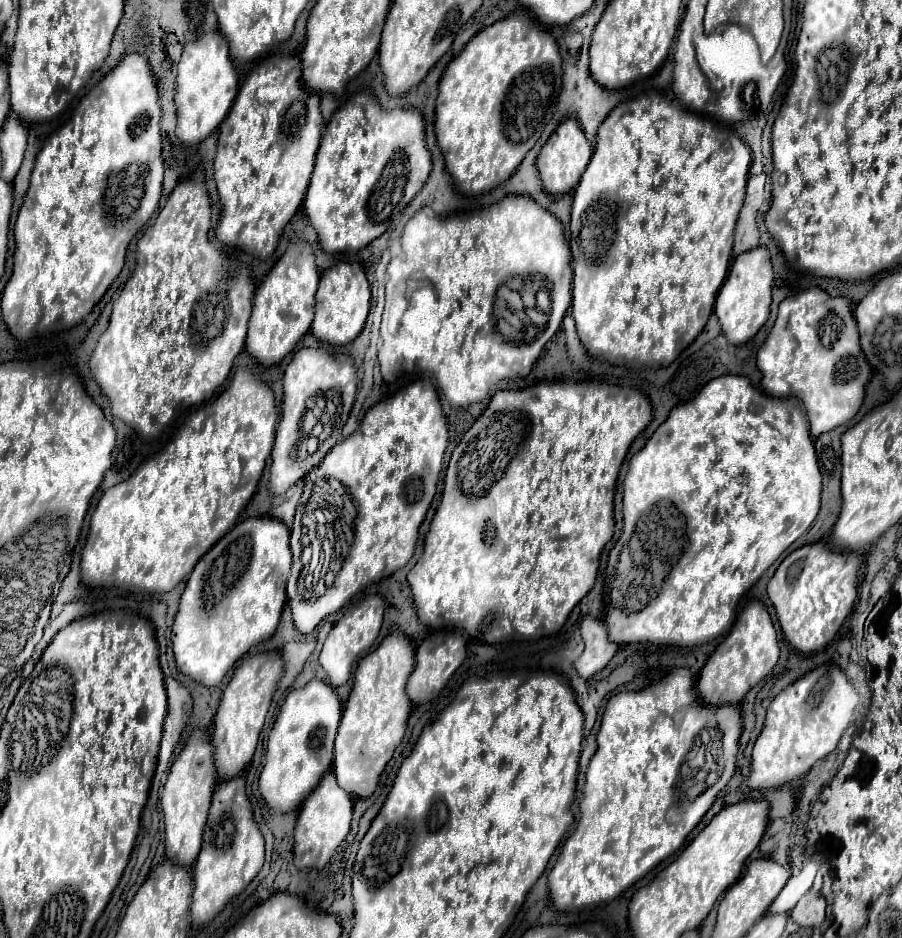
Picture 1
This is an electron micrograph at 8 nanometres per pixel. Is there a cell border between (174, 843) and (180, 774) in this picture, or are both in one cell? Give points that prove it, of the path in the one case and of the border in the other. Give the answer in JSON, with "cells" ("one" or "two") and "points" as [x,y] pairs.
{"cells":"one","points":[[178,814]]}

